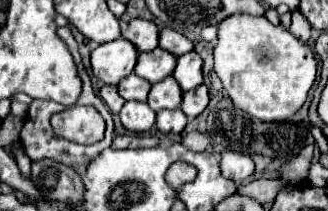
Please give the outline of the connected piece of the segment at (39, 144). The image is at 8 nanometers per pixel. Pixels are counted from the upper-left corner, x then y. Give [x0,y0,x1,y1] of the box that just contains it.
[21,27,113,167]

